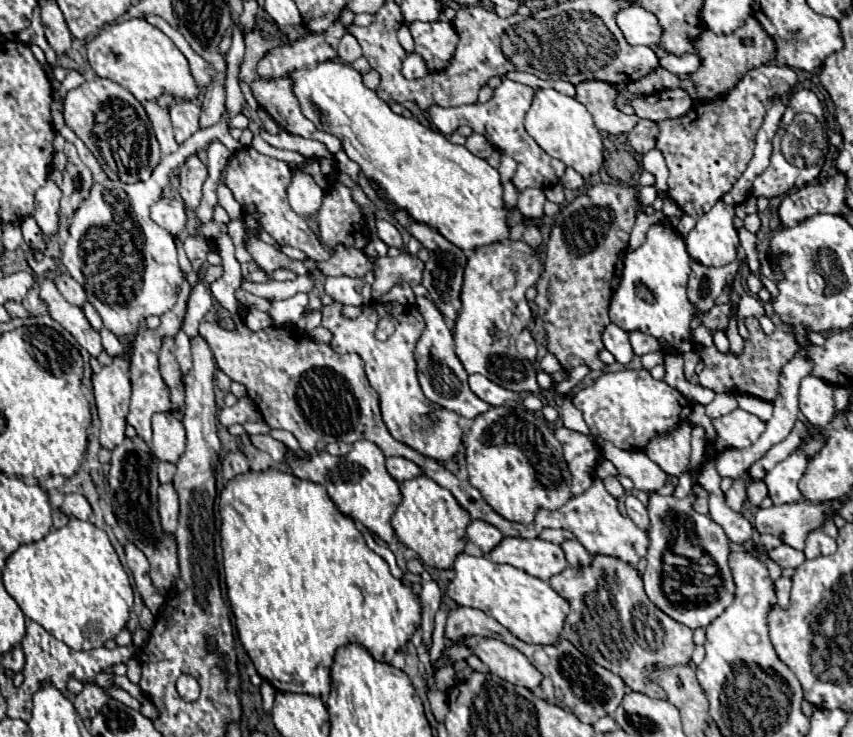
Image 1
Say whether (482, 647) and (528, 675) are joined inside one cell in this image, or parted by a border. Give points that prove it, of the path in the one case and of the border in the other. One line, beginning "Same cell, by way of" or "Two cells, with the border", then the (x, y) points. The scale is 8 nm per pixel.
Same cell, by way of (491, 645), (508, 664)

